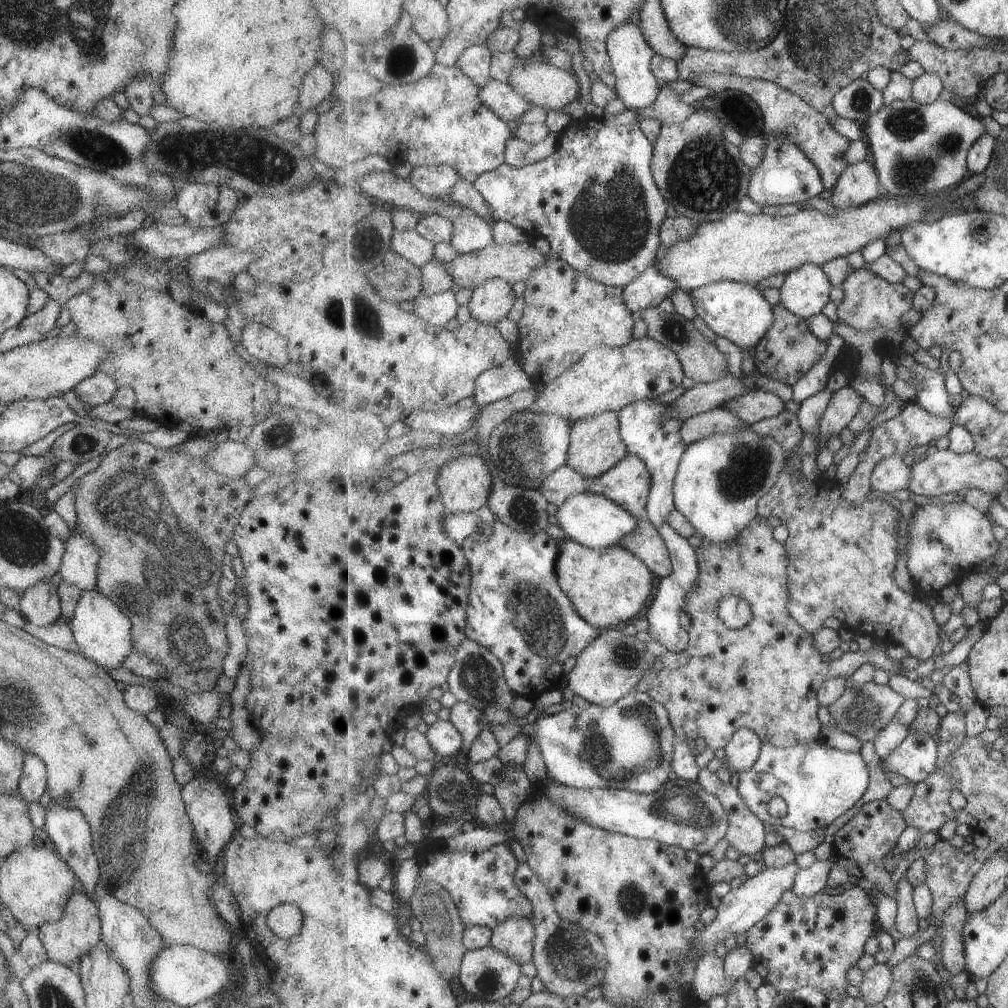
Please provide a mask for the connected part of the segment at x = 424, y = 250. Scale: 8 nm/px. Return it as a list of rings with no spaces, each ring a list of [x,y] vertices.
[[[416,228],[409,231],[395,230],[392,235],[392,250],[419,268],[423,268],[435,256],[435,243],[423,238]]]

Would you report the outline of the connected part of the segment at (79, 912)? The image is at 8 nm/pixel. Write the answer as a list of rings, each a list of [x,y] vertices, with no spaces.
[[[79,888],[73,890],[73,894],[63,906],[61,916],[55,922],[43,922],[35,932],[47,952],[49,961],[75,968],[81,956],[89,952],[100,940],[100,918],[96,902]]]

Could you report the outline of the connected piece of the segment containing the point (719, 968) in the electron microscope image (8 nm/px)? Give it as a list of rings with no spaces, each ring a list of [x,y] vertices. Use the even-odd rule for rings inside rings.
[[[716,950],[706,954],[699,961],[692,990],[699,1001],[705,1003],[715,995],[729,996],[731,990],[735,988],[737,980],[733,980],[733,978],[728,980],[724,959],[721,950]]]

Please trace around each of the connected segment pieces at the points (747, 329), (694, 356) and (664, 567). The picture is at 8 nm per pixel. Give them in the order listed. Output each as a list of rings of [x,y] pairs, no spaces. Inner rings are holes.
[[[719,281],[697,288],[690,294],[698,316],[709,324],[709,328],[742,350],[752,352],[775,324],[774,305],[757,290],[757,287],[749,283]]]
[[[660,306],[657,308],[647,308],[645,312],[638,315],[647,325],[647,335],[661,342],[678,354],[685,369],[686,376],[695,380],[696,383],[710,383],[716,380],[723,380],[729,371],[727,358],[723,353],[719,352],[715,342],[711,344],[711,340],[707,336],[701,334],[701,330],[695,328],[693,321],[684,317],[677,312],[665,312]]]
[[[641,520],[639,526],[625,535],[620,544],[639,556],[655,575],[667,577],[673,574],[670,550],[657,526],[650,520]]]

